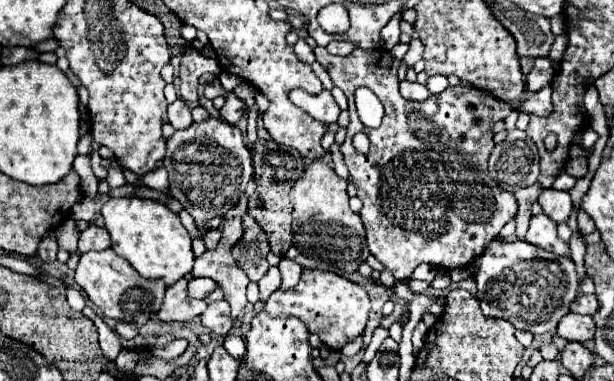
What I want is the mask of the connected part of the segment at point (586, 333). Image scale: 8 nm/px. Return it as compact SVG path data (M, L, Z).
M565 314L557 326L557 334L569 342L581 342L585 344L587 340L593 338L595 334L595 322L593 316L581 316L581 314Z

